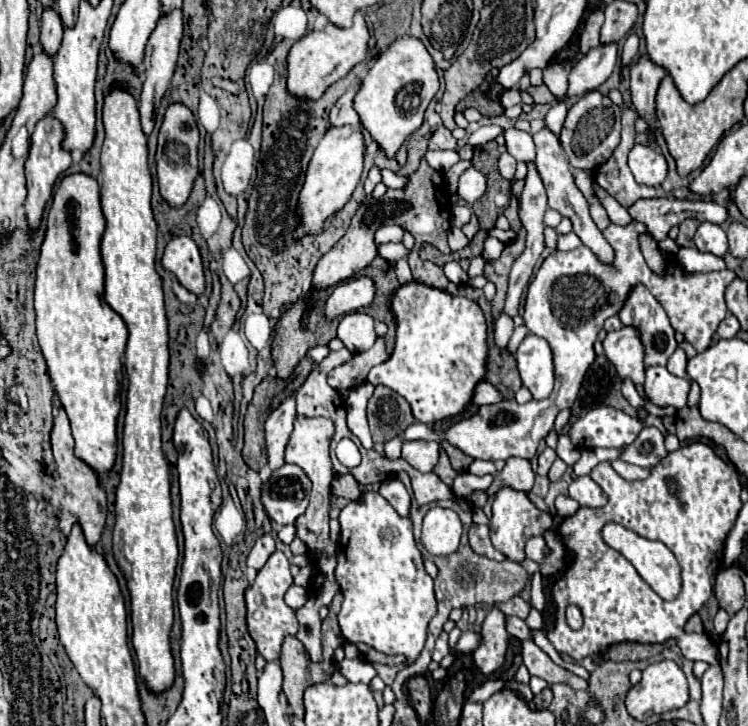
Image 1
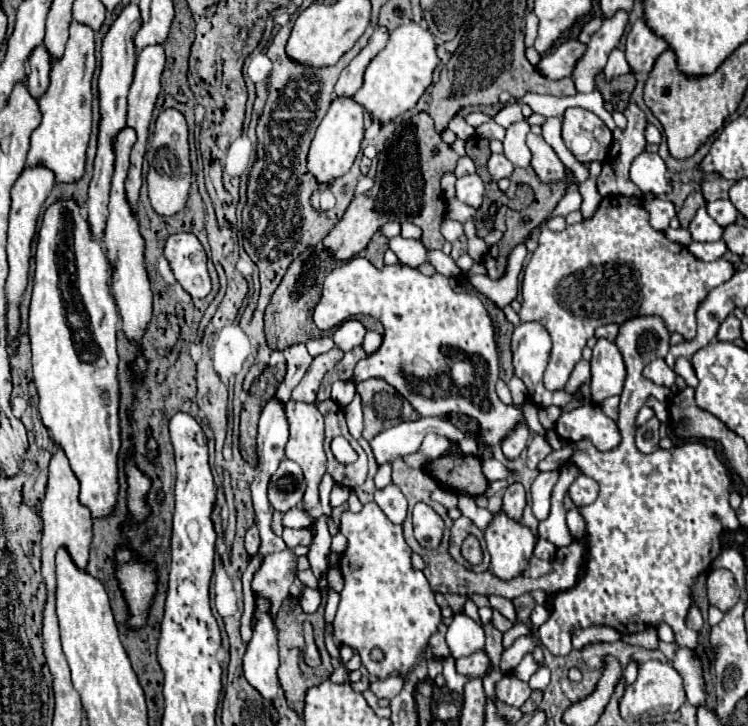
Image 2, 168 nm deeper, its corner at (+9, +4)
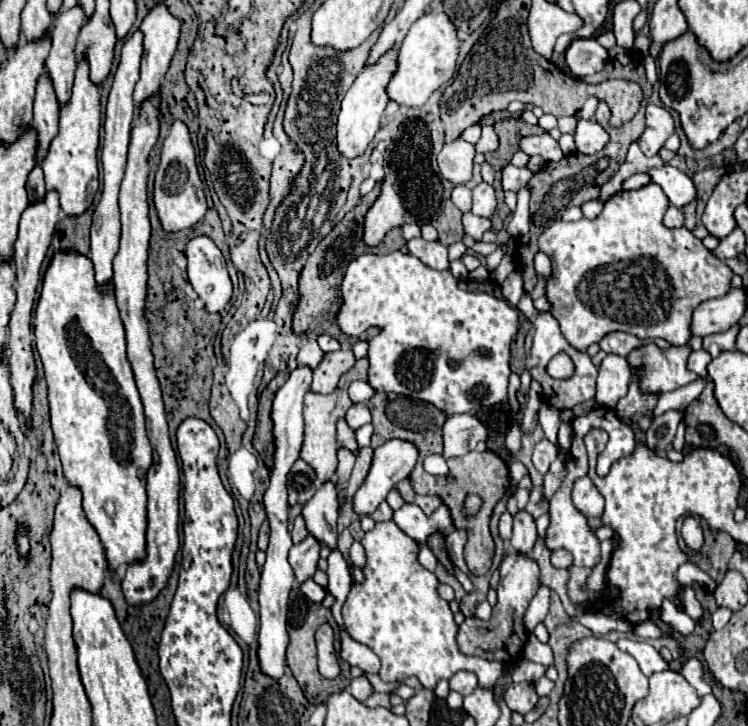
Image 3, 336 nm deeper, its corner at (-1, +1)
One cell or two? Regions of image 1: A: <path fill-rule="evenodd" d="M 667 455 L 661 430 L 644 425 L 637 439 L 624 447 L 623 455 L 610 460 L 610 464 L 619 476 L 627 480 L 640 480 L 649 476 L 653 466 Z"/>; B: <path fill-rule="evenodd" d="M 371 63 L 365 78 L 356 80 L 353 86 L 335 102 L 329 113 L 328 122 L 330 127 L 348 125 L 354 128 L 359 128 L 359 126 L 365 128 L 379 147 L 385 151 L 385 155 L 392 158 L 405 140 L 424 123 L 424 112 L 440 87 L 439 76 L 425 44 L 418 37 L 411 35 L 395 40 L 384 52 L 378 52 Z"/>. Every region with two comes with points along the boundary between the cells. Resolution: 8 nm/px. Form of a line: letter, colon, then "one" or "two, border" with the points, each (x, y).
A: two, border (619, 459), (624, 459), (630, 463), (650, 469)
B: two, border (362, 79), (353, 98), (353, 106), (360, 125)

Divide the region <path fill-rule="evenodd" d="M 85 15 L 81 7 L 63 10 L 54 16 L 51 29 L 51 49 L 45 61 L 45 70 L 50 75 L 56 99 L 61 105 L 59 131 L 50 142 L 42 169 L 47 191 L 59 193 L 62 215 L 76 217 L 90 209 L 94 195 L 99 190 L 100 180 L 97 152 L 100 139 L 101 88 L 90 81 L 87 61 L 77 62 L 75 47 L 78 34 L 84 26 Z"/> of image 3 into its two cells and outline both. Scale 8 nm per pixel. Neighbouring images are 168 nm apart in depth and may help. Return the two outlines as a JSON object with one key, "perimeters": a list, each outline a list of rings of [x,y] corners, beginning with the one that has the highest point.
{"perimeters":[[[[81,7],[63,10],[54,16],[51,29],[51,49],[45,61],[58,104],[66,105],[77,68],[75,47],[78,34],[84,26],[85,15]]],[[[87,61],[77,62],[70,100],[59,111],[59,131],[50,142],[42,169],[47,191],[59,193],[62,215],[76,217],[90,209],[94,195],[99,190],[100,180],[97,152],[100,139],[101,88],[90,81]]]]}

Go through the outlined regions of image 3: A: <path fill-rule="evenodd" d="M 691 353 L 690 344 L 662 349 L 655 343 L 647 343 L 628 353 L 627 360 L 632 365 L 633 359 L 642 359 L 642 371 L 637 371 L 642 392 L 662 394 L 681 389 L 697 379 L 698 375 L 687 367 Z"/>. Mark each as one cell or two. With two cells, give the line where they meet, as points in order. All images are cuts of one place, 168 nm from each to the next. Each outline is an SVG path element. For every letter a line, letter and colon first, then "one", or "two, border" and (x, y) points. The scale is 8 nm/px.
A: one

